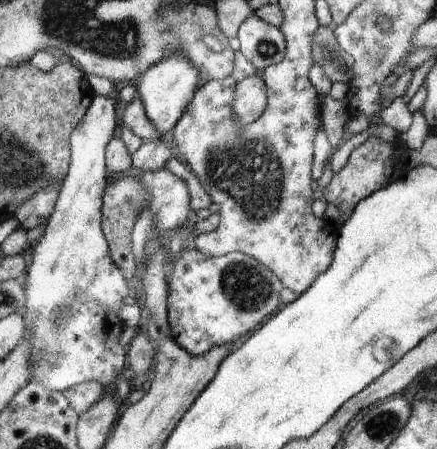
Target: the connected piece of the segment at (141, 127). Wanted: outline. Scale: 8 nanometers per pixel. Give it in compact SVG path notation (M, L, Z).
M136 93L135 98L127 104L120 106L120 112L124 115L123 123L132 131L136 133L138 139L146 140L160 140L162 133L160 129L148 119L144 105L142 105L141 98Z

